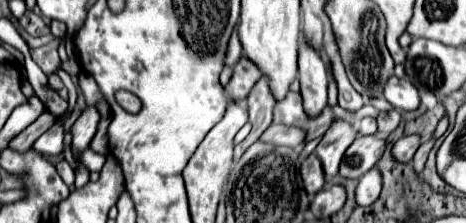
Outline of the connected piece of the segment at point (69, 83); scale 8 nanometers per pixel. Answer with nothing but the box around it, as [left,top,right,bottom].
[56,69,79,112]

